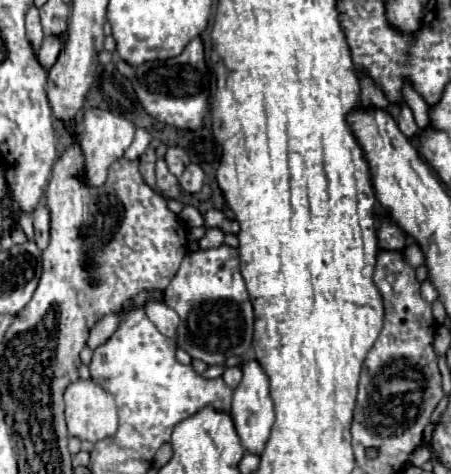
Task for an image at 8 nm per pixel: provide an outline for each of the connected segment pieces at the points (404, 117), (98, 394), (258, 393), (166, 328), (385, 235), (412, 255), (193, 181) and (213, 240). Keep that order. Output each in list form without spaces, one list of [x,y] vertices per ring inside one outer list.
[[[405,102],[401,104],[401,114],[399,114],[397,124],[399,124],[401,132],[403,132],[407,138],[417,136],[417,132],[419,132],[419,128],[417,128],[417,124],[415,124],[415,120],[413,120],[413,112],[411,112],[411,108],[409,108]]]
[[[79,380],[77,384],[69,384],[69,388],[65,390],[65,422],[67,422],[69,434],[79,440],[99,442],[103,438],[109,438],[117,432],[115,400],[101,386],[93,384],[93,380]]]
[[[245,360],[241,370],[243,370],[243,380],[233,392],[231,416],[233,416],[233,422],[235,422],[235,428],[237,428],[237,434],[241,438],[243,448],[251,454],[261,454],[267,440],[269,440],[271,426],[275,422],[273,400],[269,396],[269,380],[267,380],[263,368],[257,364],[257,360]]]
[[[149,300],[145,304],[145,314],[147,318],[157,326],[157,330],[169,338],[175,338],[175,330],[179,324],[179,316],[177,312],[173,312],[169,306],[165,306],[163,302],[157,300]]]
[[[381,216],[381,224],[377,230],[377,240],[381,250],[403,250],[405,248],[405,232],[399,230],[387,216]]]
[[[415,242],[409,244],[409,246],[403,250],[403,256],[405,256],[405,260],[407,260],[413,268],[417,268],[417,266],[423,264],[423,252],[421,252],[421,248],[419,248]]]
[[[190,163],[189,166],[185,168],[185,172],[181,174],[179,184],[181,184],[181,188],[183,188],[185,192],[195,194],[195,192],[199,192],[199,190],[202,189],[203,178],[205,178],[205,174],[203,174],[201,166],[196,163]]]
[[[207,228],[205,230],[205,236],[201,240],[197,240],[199,248],[201,250],[207,250],[207,248],[215,248],[215,246],[221,246],[225,240],[225,234],[221,228]]]

